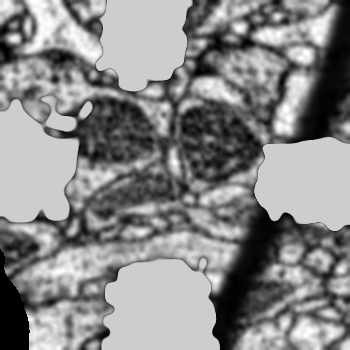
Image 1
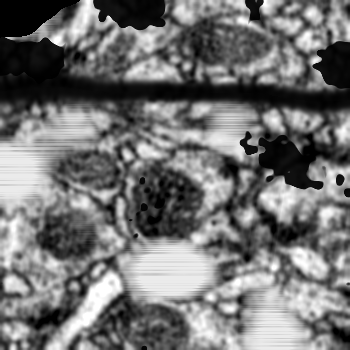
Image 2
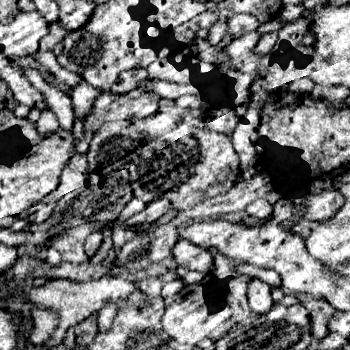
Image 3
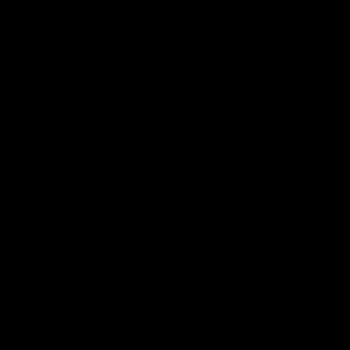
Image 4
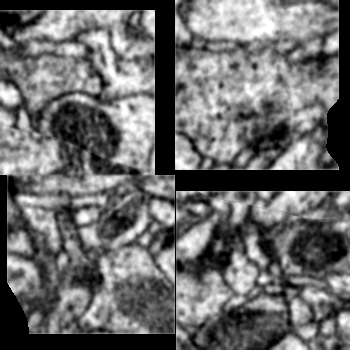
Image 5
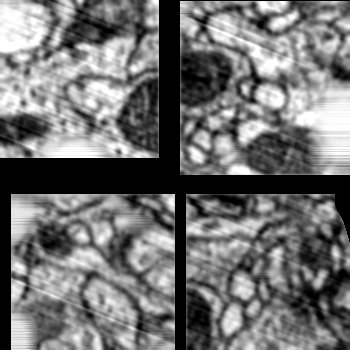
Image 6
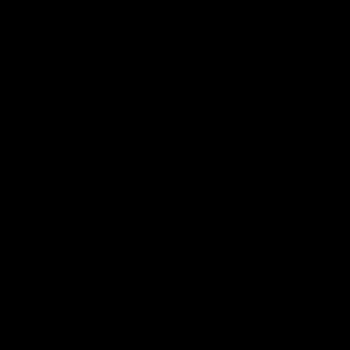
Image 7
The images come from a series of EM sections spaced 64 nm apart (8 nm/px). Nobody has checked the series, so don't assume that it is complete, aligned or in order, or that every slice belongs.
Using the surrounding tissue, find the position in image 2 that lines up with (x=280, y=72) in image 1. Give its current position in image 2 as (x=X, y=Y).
(x=244, y=259)

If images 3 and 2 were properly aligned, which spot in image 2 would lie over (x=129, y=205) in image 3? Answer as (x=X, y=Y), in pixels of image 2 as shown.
(x=116, y=157)

